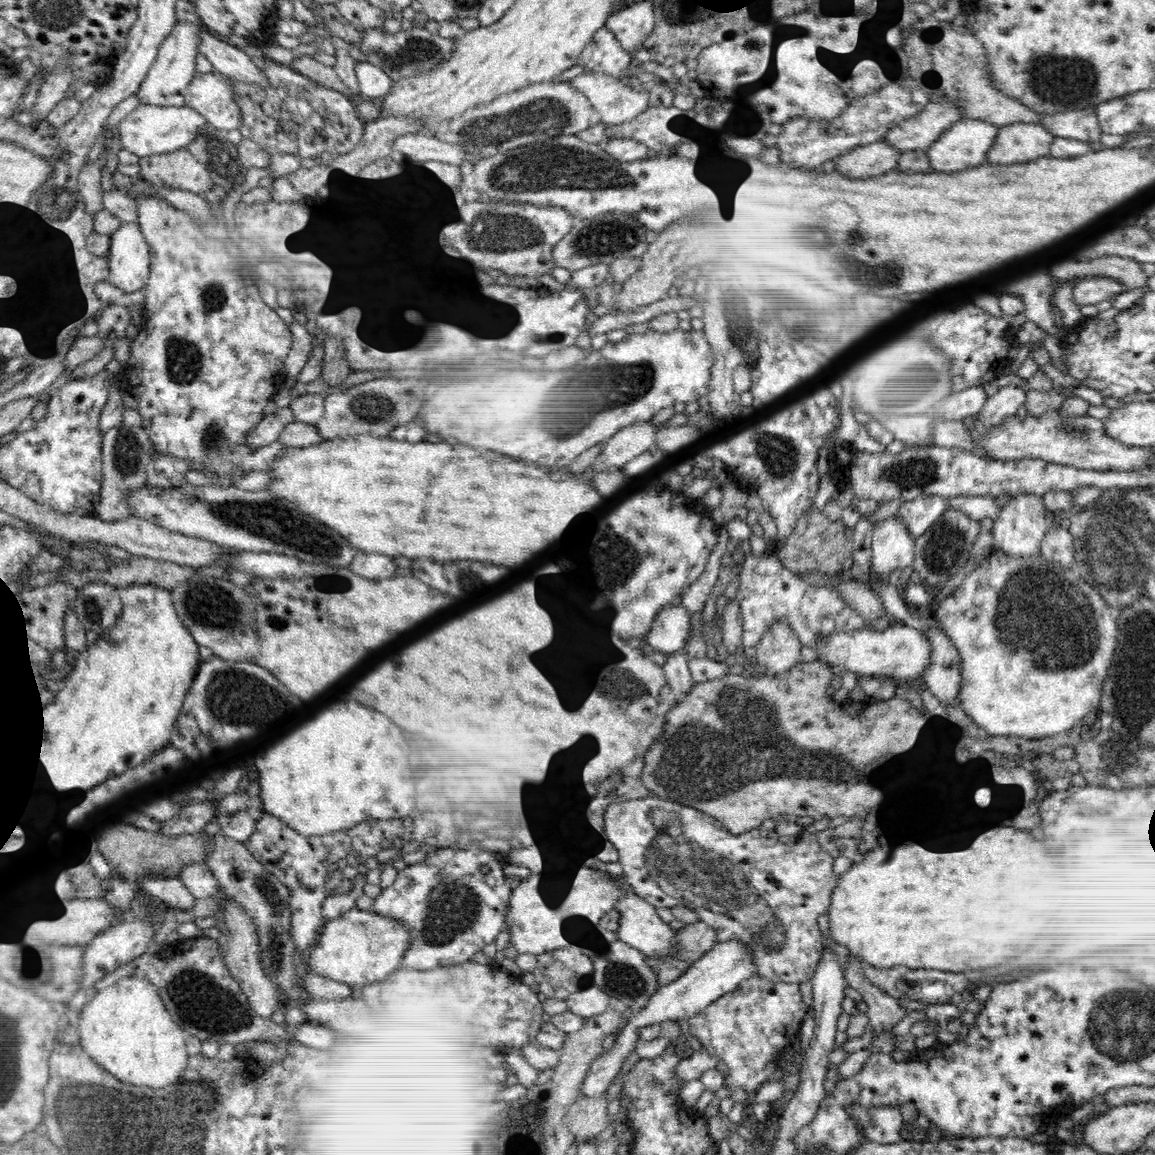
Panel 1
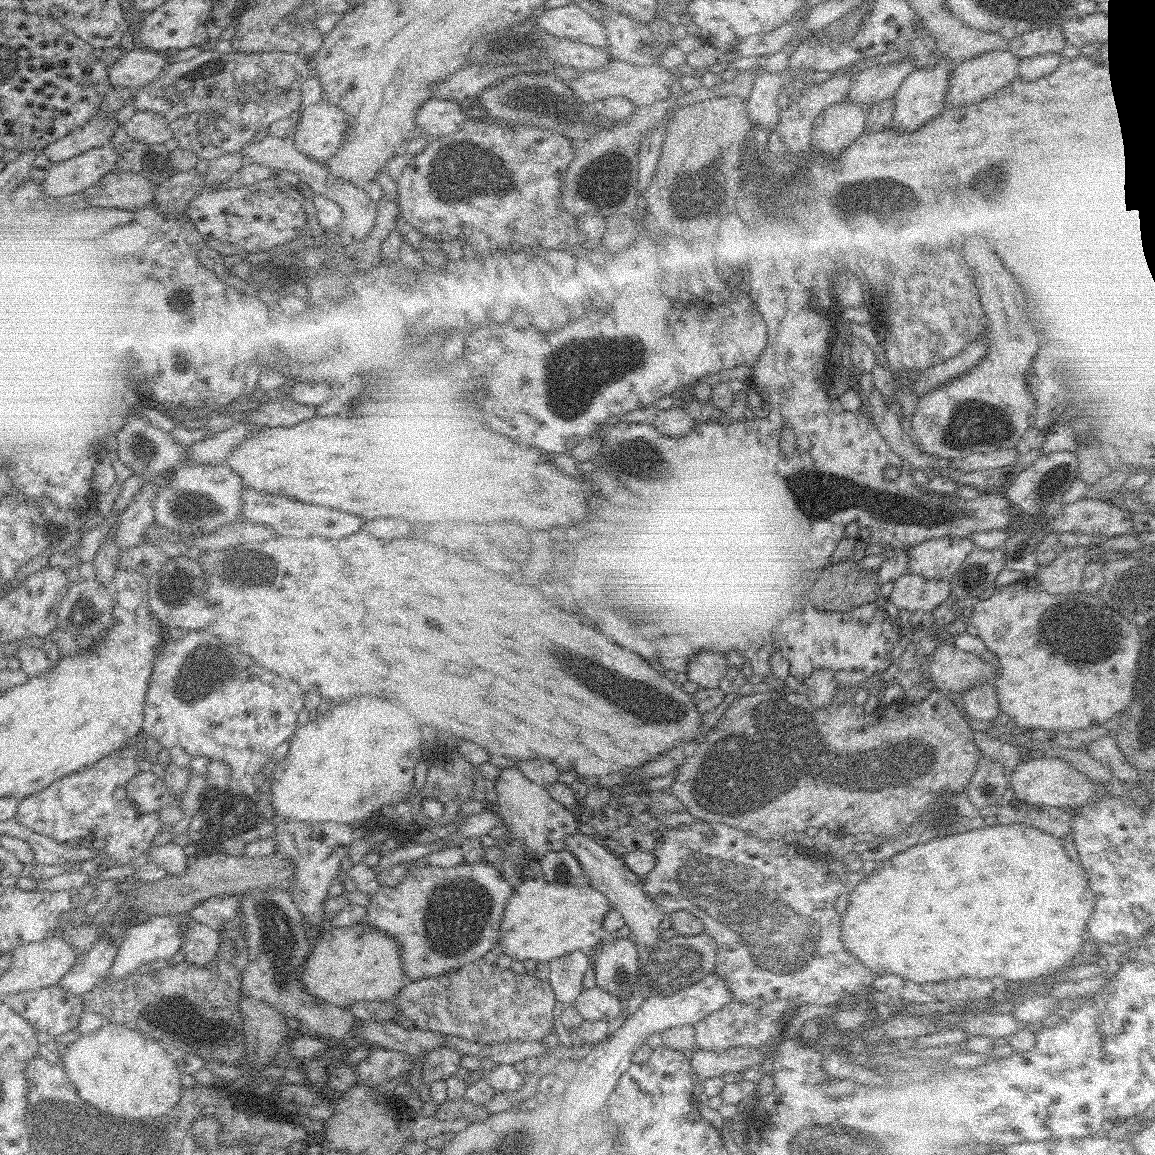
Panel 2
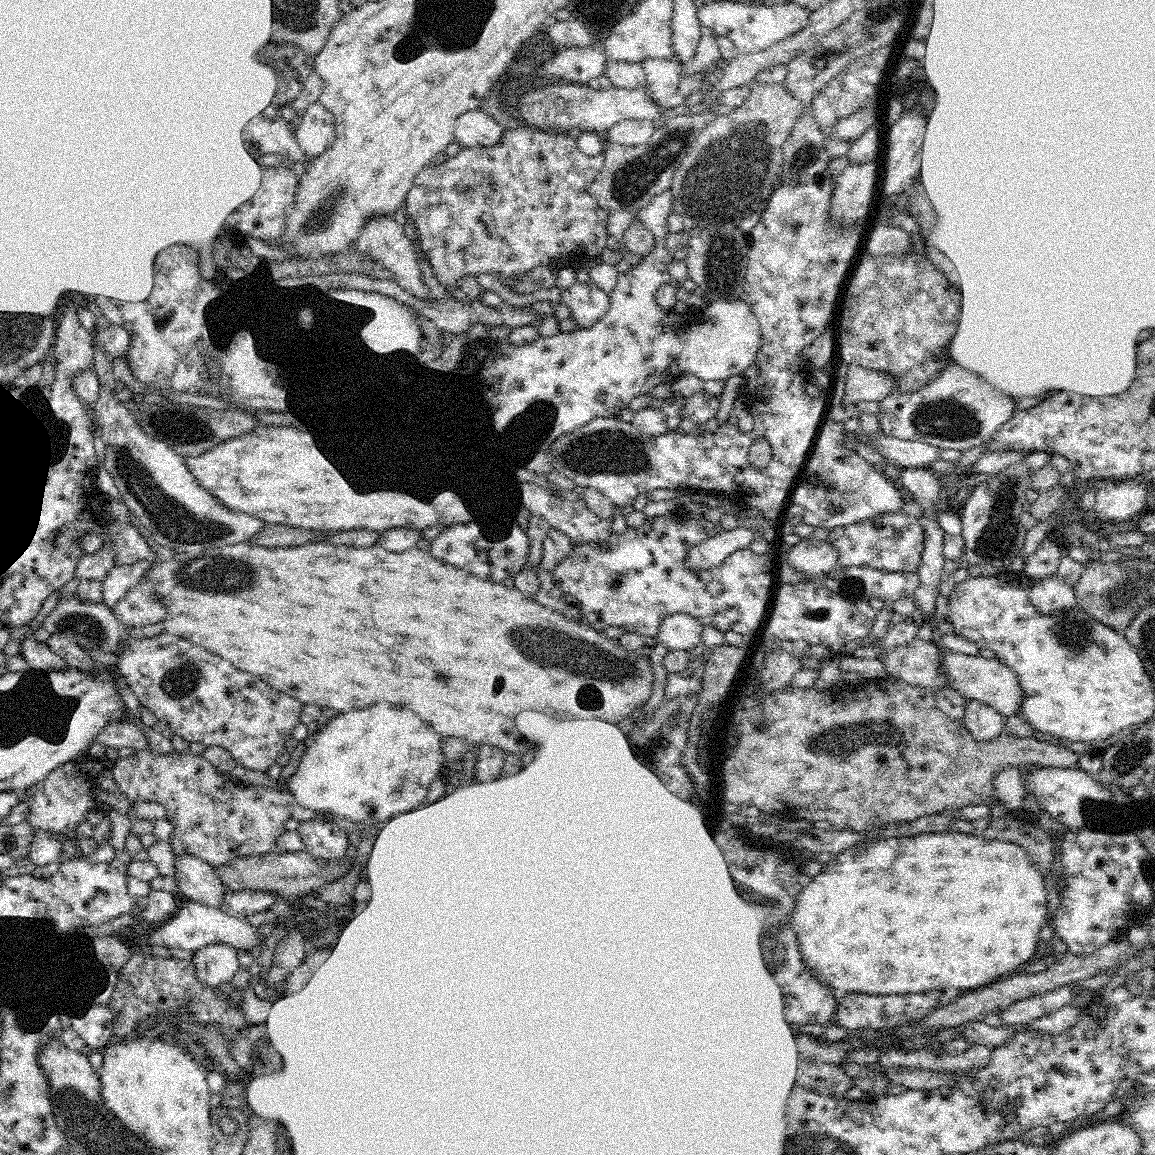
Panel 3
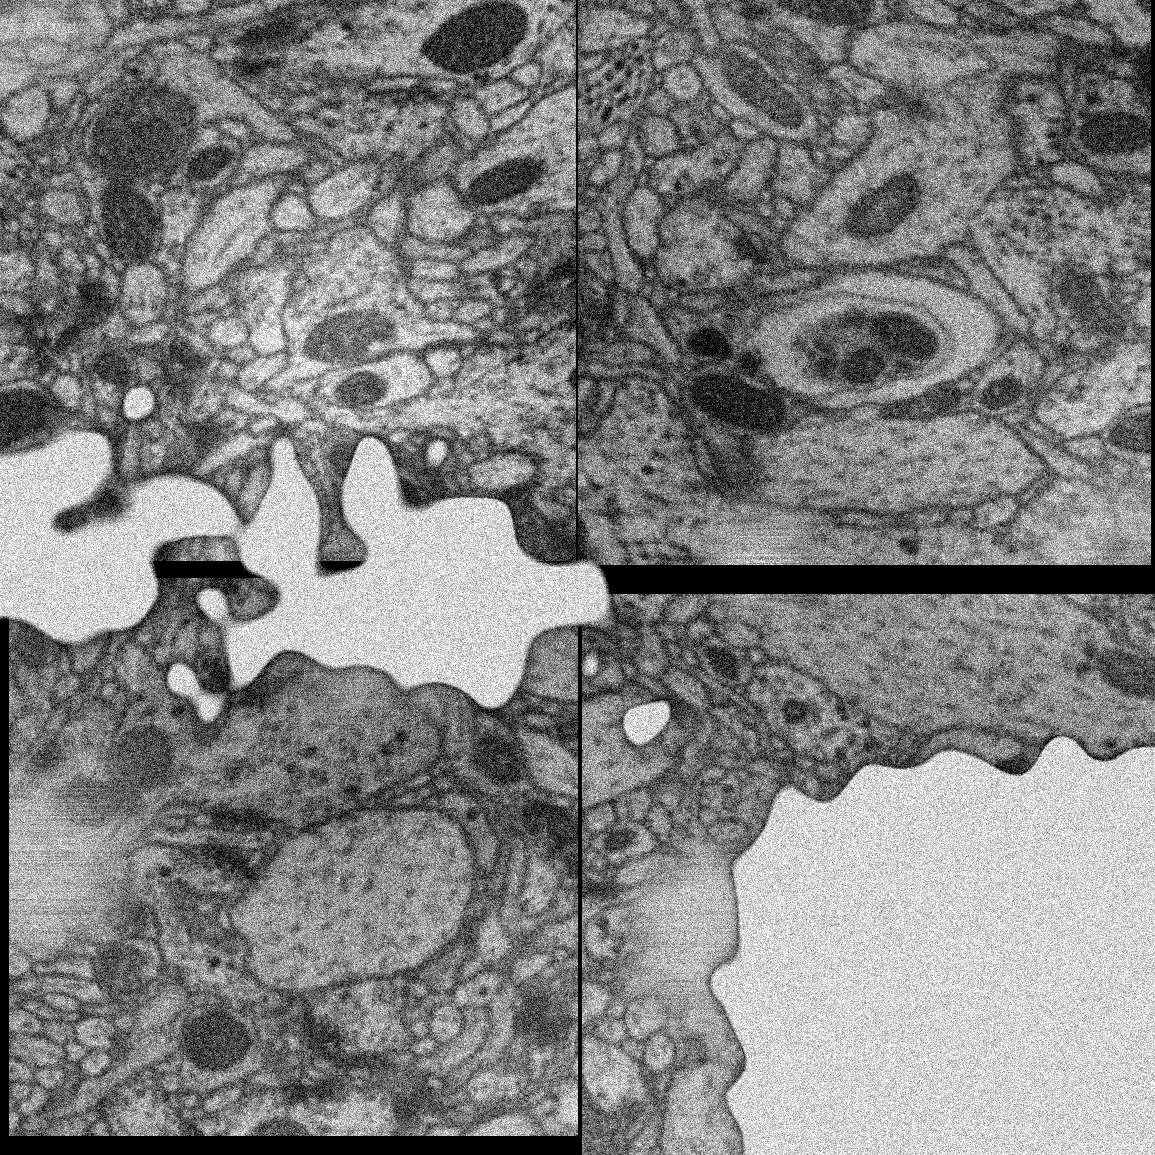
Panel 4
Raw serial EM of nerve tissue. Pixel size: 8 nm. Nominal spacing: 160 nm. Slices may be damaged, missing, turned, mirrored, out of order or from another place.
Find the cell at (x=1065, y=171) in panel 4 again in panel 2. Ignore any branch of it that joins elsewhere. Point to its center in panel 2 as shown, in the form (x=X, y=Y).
(x=441, y=117)

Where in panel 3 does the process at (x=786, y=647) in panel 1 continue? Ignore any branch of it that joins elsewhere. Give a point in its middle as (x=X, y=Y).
(x=780, y=667)

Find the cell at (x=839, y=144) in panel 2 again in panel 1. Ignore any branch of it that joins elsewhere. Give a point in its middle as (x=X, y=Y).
(x=874, y=159)

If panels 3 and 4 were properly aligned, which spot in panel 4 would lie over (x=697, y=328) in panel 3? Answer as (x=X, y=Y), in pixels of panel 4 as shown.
(x=111, y=290)

